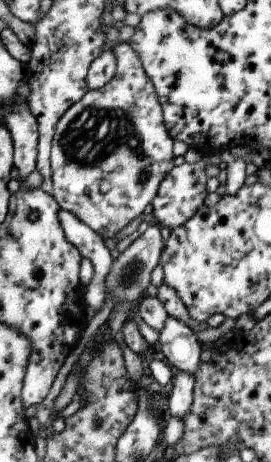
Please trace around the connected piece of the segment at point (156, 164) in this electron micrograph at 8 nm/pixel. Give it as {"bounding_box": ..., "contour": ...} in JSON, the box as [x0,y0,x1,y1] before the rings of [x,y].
{"bounding_box":[50,39,175,239],"contour":[[[117,39],[111,52],[117,60],[115,76],[105,86],[88,90],[79,102],[72,104],[61,116],[55,127],[50,152],[53,182],[51,194],[55,202],[62,213],[77,216],[83,224],[87,224],[104,239],[117,236],[129,222],[145,212],[145,208],[157,196],[163,178],[174,167],[175,157],[175,141],[167,132],[155,86],[149,80],[135,50],[129,43],[119,42]]]}

